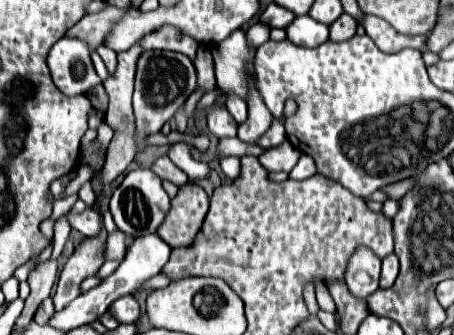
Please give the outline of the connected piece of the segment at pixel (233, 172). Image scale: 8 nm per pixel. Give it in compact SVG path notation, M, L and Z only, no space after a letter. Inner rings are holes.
M228 156L228 158L222 158L220 160L220 166L222 166L222 172L234 180L234 176L238 176L240 172L240 158L238 156Z

